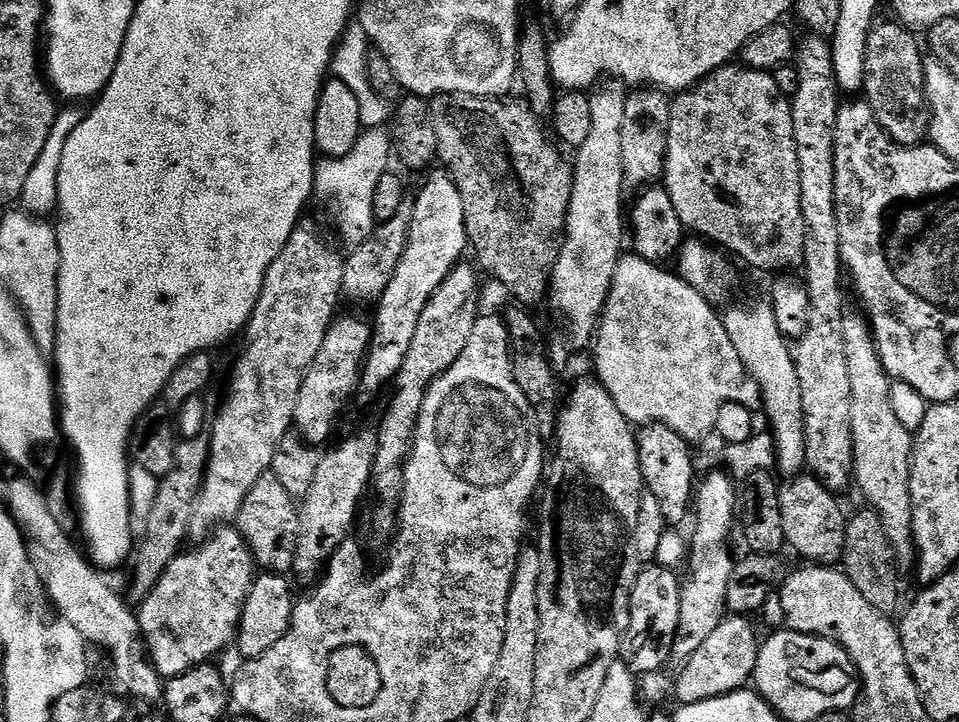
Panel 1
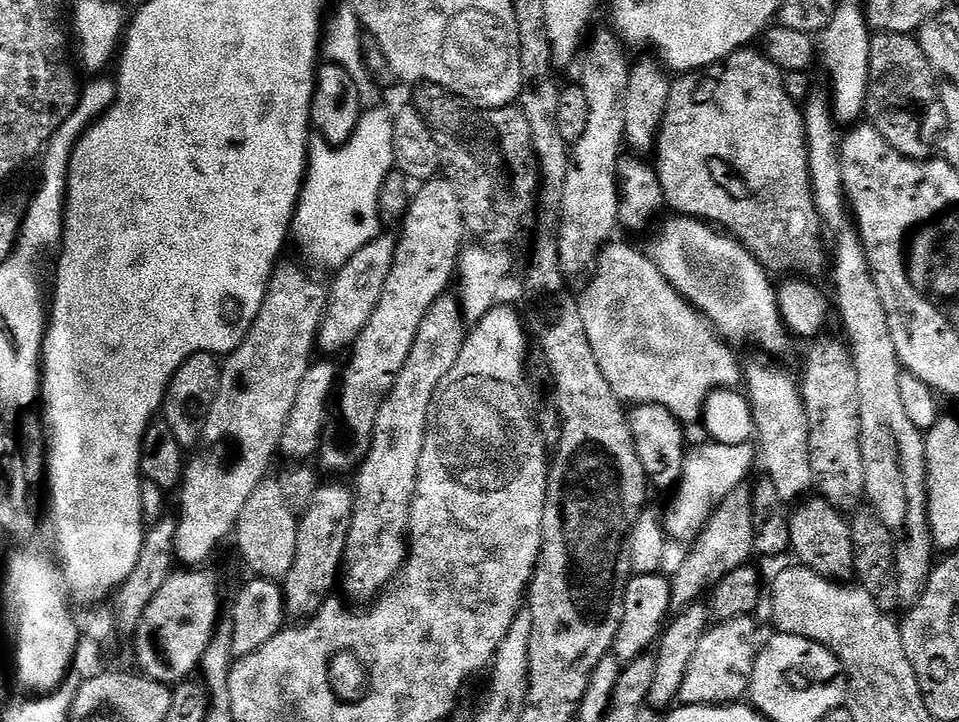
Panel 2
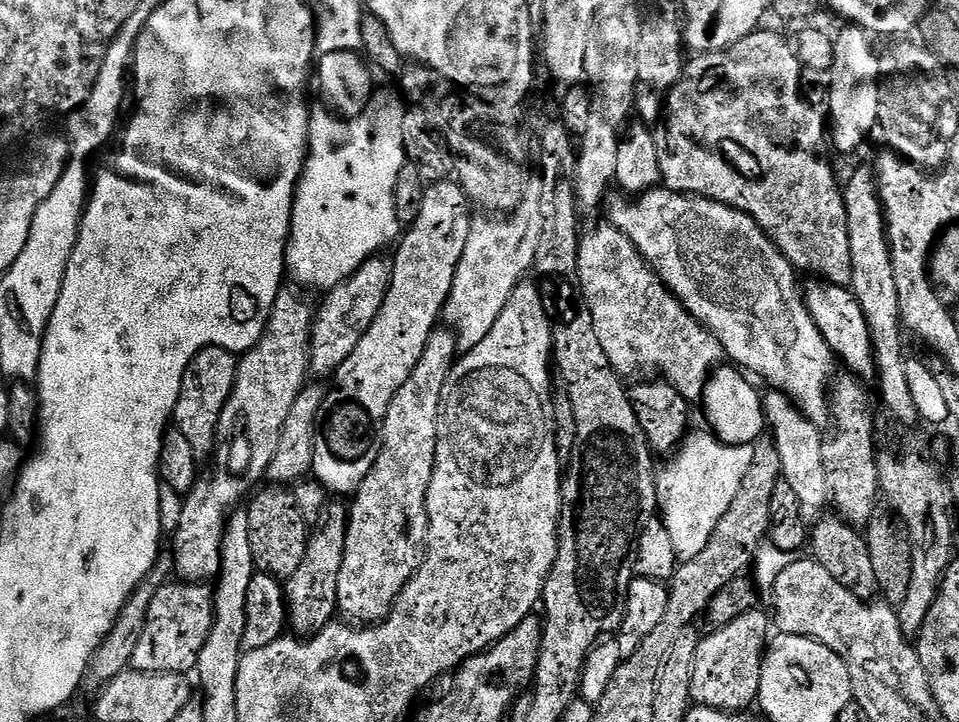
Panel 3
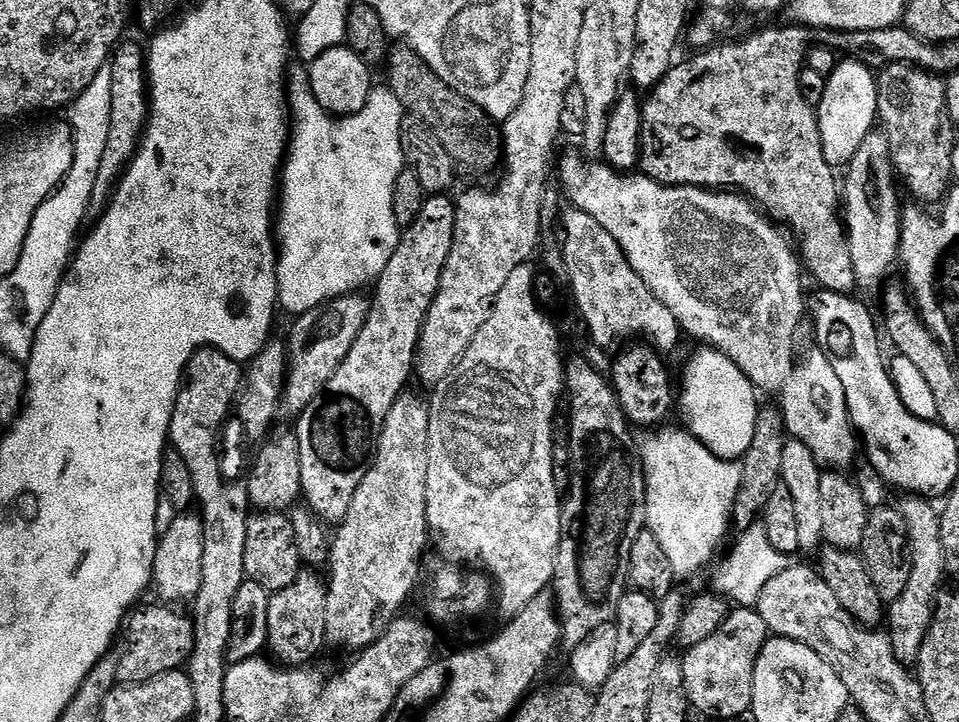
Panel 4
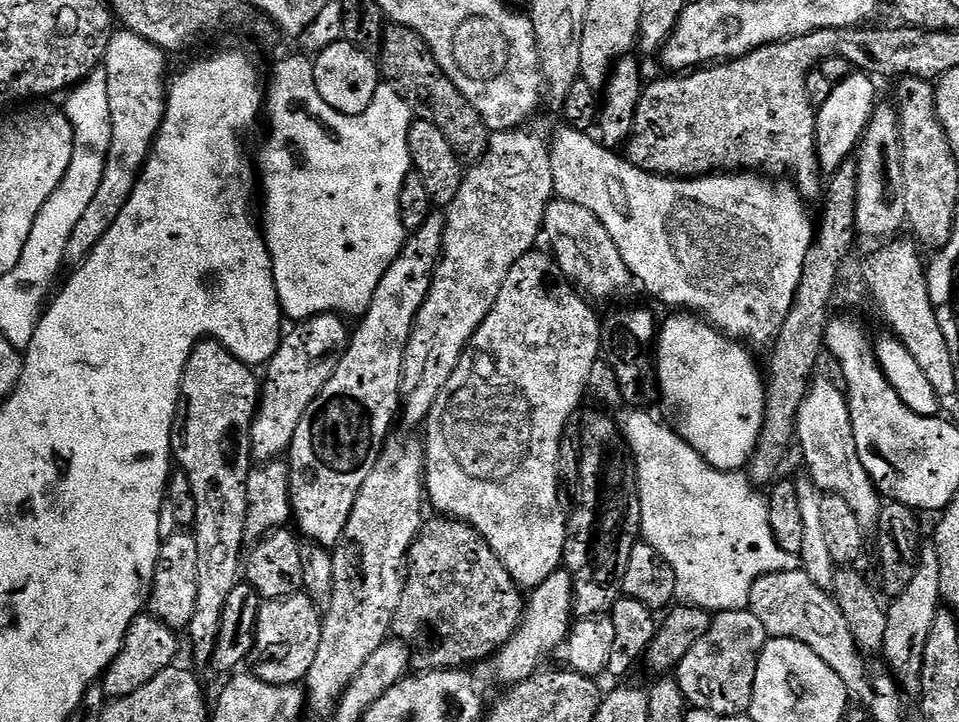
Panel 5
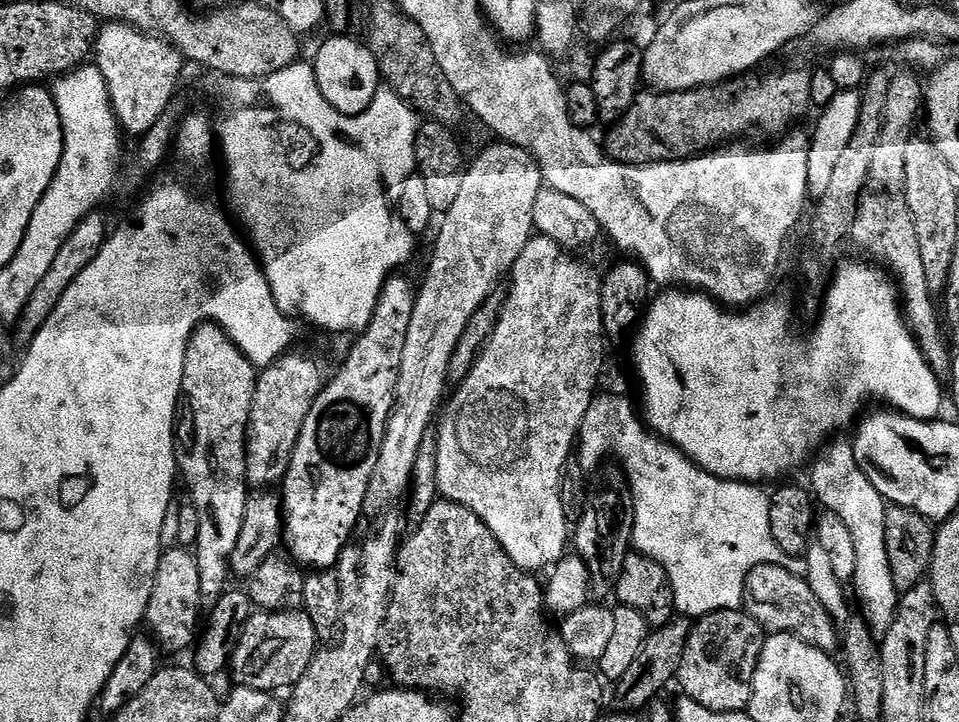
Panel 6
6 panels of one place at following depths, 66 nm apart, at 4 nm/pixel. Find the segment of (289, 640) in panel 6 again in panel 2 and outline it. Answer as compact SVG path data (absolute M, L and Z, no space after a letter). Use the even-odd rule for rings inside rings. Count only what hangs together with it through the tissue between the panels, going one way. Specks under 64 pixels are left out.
M321 483L320 488L314 494L310 506L299 517L298 526L298 550L294 554L294 566L284 575L282 589L284 593L284 604L287 615L304 616L300 618L311 618L317 610L333 595L332 590L337 589L338 581L342 576L342 565L344 562L344 551L350 534L350 522L352 521L352 501L354 492L351 487L344 484Z

